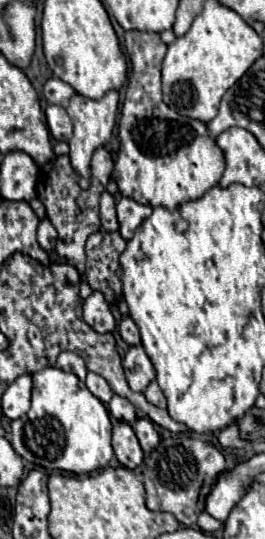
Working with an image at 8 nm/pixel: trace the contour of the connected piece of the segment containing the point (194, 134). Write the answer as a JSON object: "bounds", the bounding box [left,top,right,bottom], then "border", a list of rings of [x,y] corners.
{"bounds":[113,31,225,209],"border":[[[127,31],[125,47],[133,71],[119,119],[121,149],[113,169],[113,173],[121,173],[121,177],[113,177],[113,181],[123,197],[141,205],[177,209],[187,201],[199,199],[213,185],[219,185],[225,159],[203,121],[183,117],[163,103],[161,65],[167,45],[161,37],[147,31]]]}

